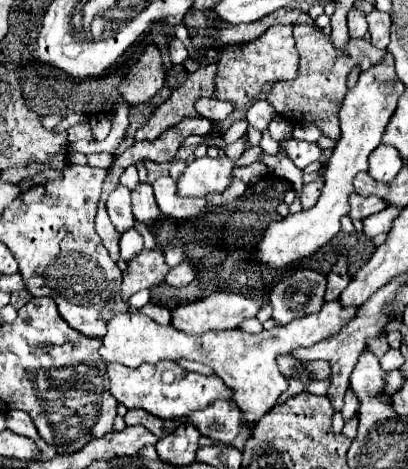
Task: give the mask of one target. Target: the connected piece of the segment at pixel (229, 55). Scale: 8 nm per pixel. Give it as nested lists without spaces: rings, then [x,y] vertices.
[[[274,25],[262,37],[250,43],[216,47],[220,53],[218,59],[218,75],[216,75],[216,93],[214,97],[220,101],[234,103],[236,109],[248,107],[260,93],[266,83],[294,79],[298,75],[298,51],[294,47],[292,25]]]

